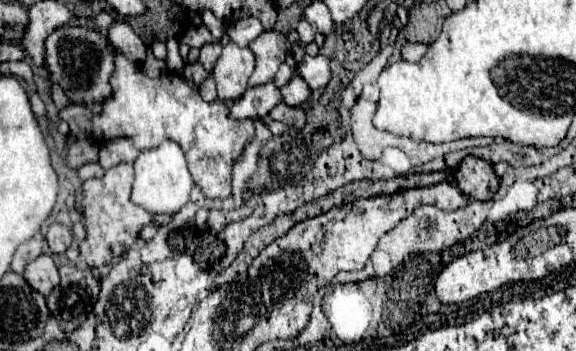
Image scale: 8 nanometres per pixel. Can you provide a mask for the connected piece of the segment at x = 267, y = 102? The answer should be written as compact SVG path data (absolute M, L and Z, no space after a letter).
M273 83L251 87L241 99L233 103L231 119L263 119L279 101L279 89Z

